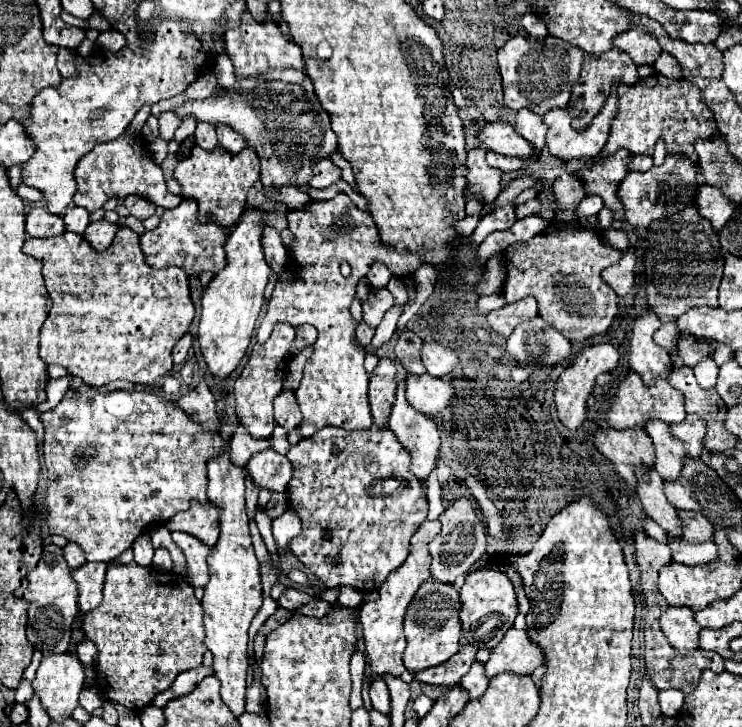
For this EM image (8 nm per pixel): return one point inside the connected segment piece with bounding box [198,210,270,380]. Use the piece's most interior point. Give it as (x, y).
(231, 303)

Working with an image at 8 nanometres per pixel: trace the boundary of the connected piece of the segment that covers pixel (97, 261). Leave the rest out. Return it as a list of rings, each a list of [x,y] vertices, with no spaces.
[[[128,226],[118,228],[106,252],[94,252],[82,236],[72,232],[52,238],[28,238],[22,250],[44,264],[42,274],[52,298],[52,308],[44,322],[44,332],[40,334],[40,358],[46,364],[56,362],[64,366],[70,376],[90,386],[106,386],[114,380],[148,384],[172,370],[170,352],[194,320],[190,282],[182,268],[150,268],[140,248],[140,236]]]

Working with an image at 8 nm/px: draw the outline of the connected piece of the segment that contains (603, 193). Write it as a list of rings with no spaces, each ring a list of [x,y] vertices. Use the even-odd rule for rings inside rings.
[[[618,150],[612,156],[606,156],[602,160],[590,160],[590,158],[578,158],[566,162],[566,172],[578,176],[584,184],[586,196],[600,196],[604,200],[604,206],[610,210],[622,210],[622,202],[618,200],[618,184],[622,176],[628,174],[626,162],[630,158],[630,152]]]

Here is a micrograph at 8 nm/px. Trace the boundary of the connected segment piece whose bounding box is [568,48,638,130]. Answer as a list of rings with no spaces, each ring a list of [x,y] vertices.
[[[612,48],[612,50],[608,50],[606,54],[602,54],[602,56],[598,56],[598,58],[586,56],[586,58],[584,58],[584,64],[582,64],[580,78],[572,84],[572,96],[570,96],[570,102],[568,102],[568,106],[570,106],[570,104],[574,106],[580,98],[582,98],[582,102],[584,102],[582,114],[574,120],[574,128],[576,128],[576,130],[584,130],[586,126],[590,126],[592,118],[602,110],[602,106],[604,106],[604,102],[606,102],[606,98],[608,98],[610,88],[612,88],[614,82],[622,82],[622,84],[626,84],[626,86],[632,86],[636,80],[638,80],[636,66],[634,66],[632,58],[626,56],[624,52],[614,52],[614,48]]]

